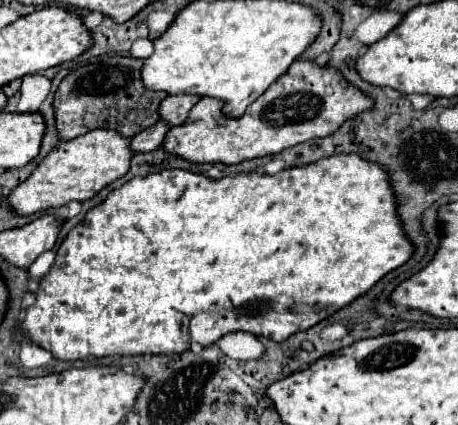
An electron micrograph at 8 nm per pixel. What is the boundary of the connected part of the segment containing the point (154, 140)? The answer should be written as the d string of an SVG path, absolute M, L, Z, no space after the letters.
M160 120L152 128L142 130L140 134L136 134L132 138L132 150L134 152L152 152L152 150L160 148L160 144L164 142L164 136L166 136L168 128L170 128L170 124L164 122L164 120Z

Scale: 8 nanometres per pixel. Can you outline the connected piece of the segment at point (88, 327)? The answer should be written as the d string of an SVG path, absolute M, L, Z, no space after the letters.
M338 154L338 156L330 156L330 158L324 158L324 160L318 160L314 164L306 164L306 166L294 166L294 168L286 168L278 174L258 174L258 172L250 172L250 174L234 174L234 176L224 176L224 178L208 178L204 174L196 174L196 172L188 172L188 170L182 170L182 168L174 168L174 170L164 170L164 172L158 172L158 174L148 174L148 176L142 176L142 178L132 178L130 182L126 182L124 186L120 186L118 190L112 190L108 194L108 198L92 208L86 218L82 220L82 224L78 224L76 228L70 230L70 234L66 236L66 240L62 242L62 246L58 248L56 252L56 262L54 266L50 268L50 272L42 278L40 282L40 288L38 288L38 298L36 298L36 304L30 306L26 310L26 320L24 324L20 326L20 332L22 336L28 336L32 342L36 342L38 346L50 350L58 360L82 360L82 358L90 358L90 356L112 356L112 354L118 354L118 356L134 356L134 354L168 354L168 352L184 352L190 348L190 344L198 342L202 346L212 346L220 340L220 336L228 334L228 332L250 332L254 336L264 336L264 338L270 338L270 340L276 340L276 342L284 342L288 340L292 334L296 332L304 332L312 326L316 326L318 322L322 322L324 318L332 316L334 312L342 310L344 306L352 304L356 298L364 296L366 292L370 292L388 272L400 268L402 264L406 264L410 258L414 256L414 244L412 240L404 234L404 222L400 220L400 216L396 216L396 200L392 200L392 188L388 188L388 172L384 172L384 168L380 168L380 164L368 164L368 160L360 158L358 154Z

